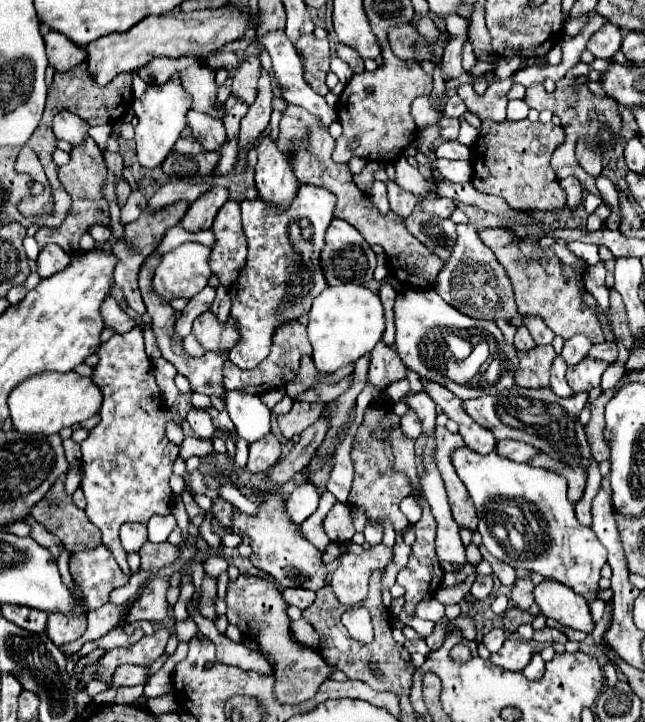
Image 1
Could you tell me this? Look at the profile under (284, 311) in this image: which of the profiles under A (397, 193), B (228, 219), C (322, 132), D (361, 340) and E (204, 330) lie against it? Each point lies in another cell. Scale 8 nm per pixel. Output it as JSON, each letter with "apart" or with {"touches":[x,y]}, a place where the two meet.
{"A":"apart","B":{"touches":[246,242]},"C":{"touches":[328,190]},"D":{"touches":[314,298]},"E":{"touches":[238,331]}}

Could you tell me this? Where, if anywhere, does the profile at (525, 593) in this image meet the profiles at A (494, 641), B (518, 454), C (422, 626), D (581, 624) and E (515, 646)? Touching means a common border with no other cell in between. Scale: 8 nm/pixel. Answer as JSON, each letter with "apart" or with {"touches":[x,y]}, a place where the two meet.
{"A":"apart","B":"apart","C":"apart","D":{"touches":[533,594]},"E":"apart"}

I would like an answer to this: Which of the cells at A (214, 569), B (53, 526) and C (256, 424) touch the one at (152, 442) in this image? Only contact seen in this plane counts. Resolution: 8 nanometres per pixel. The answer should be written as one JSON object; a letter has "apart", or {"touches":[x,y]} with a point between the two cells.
{"A":"apart","B":{"touches":[94,524]},"C":"apart"}

